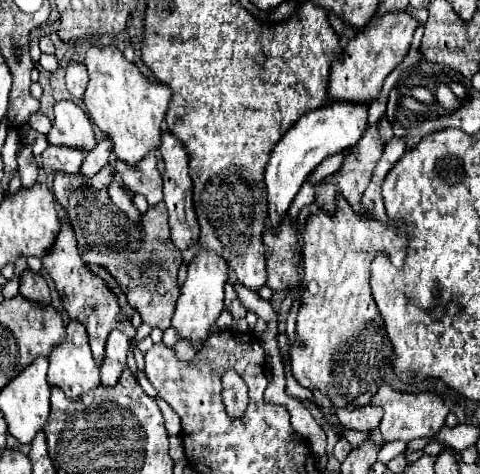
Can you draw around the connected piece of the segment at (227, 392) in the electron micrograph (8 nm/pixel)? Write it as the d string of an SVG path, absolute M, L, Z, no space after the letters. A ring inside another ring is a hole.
M228 370L224 373L224 406L228 416L236 418L236 416L243 416L248 406L247 386L241 377L234 371Z

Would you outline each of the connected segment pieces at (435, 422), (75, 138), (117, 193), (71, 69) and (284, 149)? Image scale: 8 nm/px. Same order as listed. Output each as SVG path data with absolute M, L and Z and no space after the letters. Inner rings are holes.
M388 384L378 388L378 392L372 398L372 404L378 404L384 408L384 416L378 426L384 442L394 442L394 440L410 442L414 438L430 438L444 426L446 414L448 414L448 408L444 406L438 394L432 394L432 392L408 394L408 392L398 392Z
M72 100L56 102L54 124L48 132L48 142L90 150L96 144L96 138L88 114Z
M113 180L111 182L108 186L108 193L112 202L114 202L114 205L126 213L130 219L135 223L140 220L141 214L135 208L131 196L119 185L117 181Z
M70 62L66 68L66 88L76 100L84 98L84 88L88 84L88 74L86 74L86 64L80 62Z
M328 100L324 106L304 114L278 142L276 146L272 148L270 152L270 160L268 160L268 166L266 166L266 190L268 190L268 220L270 224L276 228L280 226L282 218L286 216L286 210L290 208L294 196L298 194L298 190L302 188L306 176L330 154L336 154L336 152L342 152L350 146L354 146L360 136L364 134L366 130L366 106L360 108L360 104L332 104L332 100Z

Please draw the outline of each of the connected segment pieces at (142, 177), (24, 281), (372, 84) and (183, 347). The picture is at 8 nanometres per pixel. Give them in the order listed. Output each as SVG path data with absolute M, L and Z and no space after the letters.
M148 152L136 166L116 160L114 170L120 174L124 188L132 194L142 194L150 206L162 200L162 178L156 170L156 154Z
M26 268L20 276L20 294L38 304L50 304L50 290L46 280L40 274L34 274Z
M388 12L386 16L374 16L366 24L366 28L346 44L342 60L332 62L328 78L328 98L362 104L376 100L382 90L384 78L406 58L416 26L418 20L410 18L406 12Z
M187 339L178 340L174 345L174 351L176 352L176 357L183 362L190 362L196 354L192 343Z

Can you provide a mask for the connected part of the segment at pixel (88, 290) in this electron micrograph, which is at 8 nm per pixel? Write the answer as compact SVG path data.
M62 222L60 232L58 232L52 248L42 258L42 266L48 270L50 278L54 280L56 290L58 290L58 294L62 298L62 304L64 304L64 310L68 312L68 316L80 320L86 326L92 356L94 356L96 364L100 364L100 360L104 358L104 344L106 344L106 338L108 338L110 330L118 328L122 332L136 332L132 322L124 316L124 312L122 312L122 308L118 304L118 298L108 288L106 280L100 278L98 274L92 274L86 268L86 264L84 264L84 260L80 256L76 236L74 236L74 230L72 230L70 222Z

